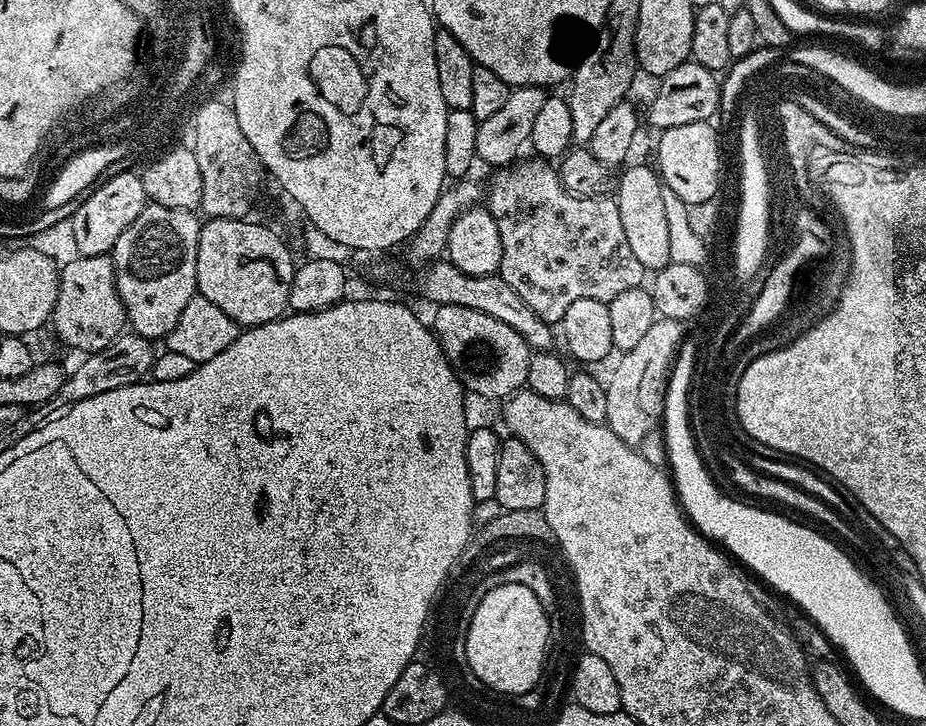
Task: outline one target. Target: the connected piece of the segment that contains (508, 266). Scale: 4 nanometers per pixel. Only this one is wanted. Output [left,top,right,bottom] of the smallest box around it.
[486,159,646,326]

